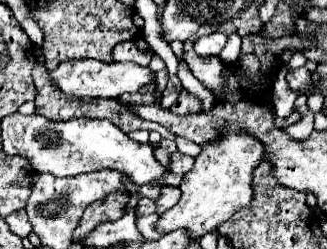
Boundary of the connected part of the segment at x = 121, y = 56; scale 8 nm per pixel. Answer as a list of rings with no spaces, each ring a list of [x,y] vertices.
[[[130,40],[130,42],[118,44],[114,48],[114,54],[112,56],[114,56],[114,62],[136,62],[140,66],[148,66],[150,60],[152,60],[152,56],[154,56],[154,52],[150,52],[150,50],[144,52],[144,50],[140,50],[136,46],[134,40]]]

